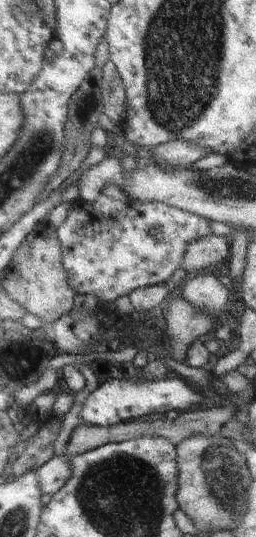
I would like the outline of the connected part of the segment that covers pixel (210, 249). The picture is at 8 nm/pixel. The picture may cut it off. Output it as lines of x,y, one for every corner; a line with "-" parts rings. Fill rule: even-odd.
208,232
186,244
179,267
187,276
205,273
208,267
228,260
230,246
229,237

